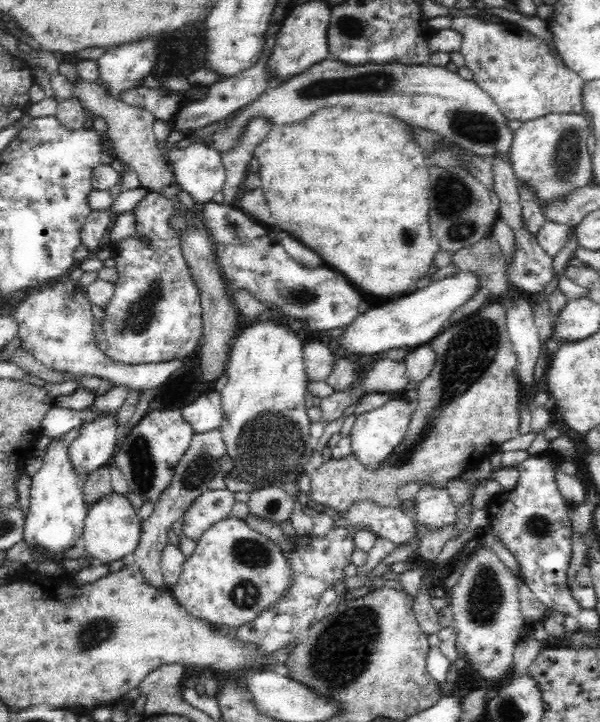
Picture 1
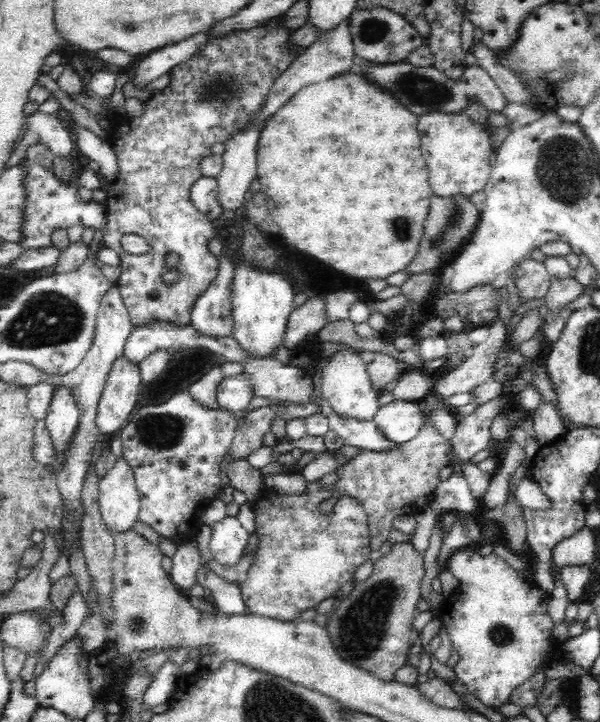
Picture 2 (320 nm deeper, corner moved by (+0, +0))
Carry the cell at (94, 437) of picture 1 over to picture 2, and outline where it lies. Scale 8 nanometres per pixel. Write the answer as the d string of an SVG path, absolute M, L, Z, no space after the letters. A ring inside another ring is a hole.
M122 355L112 364L98 404L96 425L102 436L118 433L139 407L140 367Z

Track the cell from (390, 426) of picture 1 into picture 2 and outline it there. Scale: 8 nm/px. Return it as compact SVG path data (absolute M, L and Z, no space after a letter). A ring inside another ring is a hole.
M395 400L381 406L373 422L389 442L400 446L420 433L424 424L424 412L418 401Z

